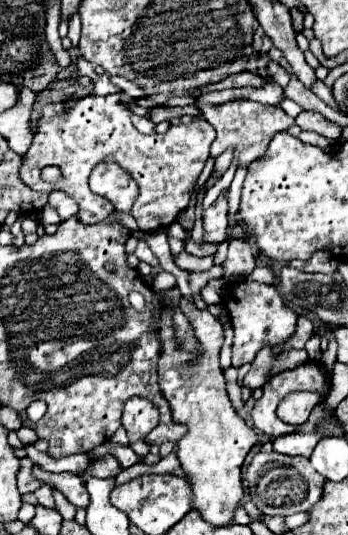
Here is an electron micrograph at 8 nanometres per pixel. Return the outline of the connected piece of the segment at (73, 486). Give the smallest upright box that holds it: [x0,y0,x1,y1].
[33,464,89,508]

